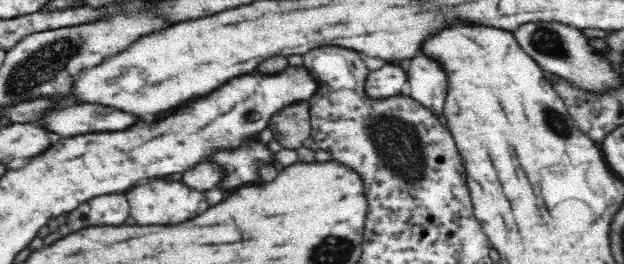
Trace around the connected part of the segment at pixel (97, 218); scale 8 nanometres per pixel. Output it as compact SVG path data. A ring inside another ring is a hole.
M122 194L102 196L82 204L78 210L66 216L66 224L62 224L54 234L50 234L44 244L54 244L54 240L64 238L66 234L78 232L88 226L122 226L130 216L130 202Z

